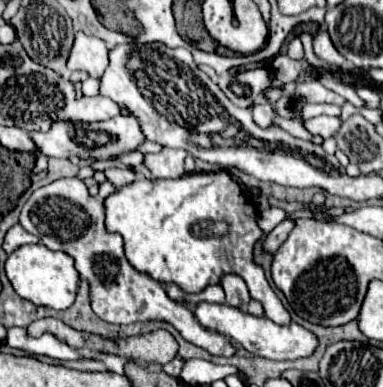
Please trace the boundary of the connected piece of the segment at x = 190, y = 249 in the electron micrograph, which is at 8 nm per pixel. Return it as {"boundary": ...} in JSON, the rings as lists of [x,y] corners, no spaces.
{"boundary":[[[201,172],[187,174],[179,180],[151,180],[137,178],[131,184],[117,188],[103,200],[105,206],[105,230],[121,234],[125,244],[125,256],[129,264],[141,272],[151,276],[163,284],[177,284],[183,292],[195,294],[201,292],[209,284],[217,284],[223,274],[237,274],[247,282],[249,294],[253,300],[263,304],[265,318],[277,322],[279,326],[287,326],[291,322],[289,312],[281,304],[281,300],[271,290],[265,272],[253,264],[253,246],[263,236],[257,226],[257,208],[249,198],[245,198],[241,186],[229,176],[229,172]]]}

